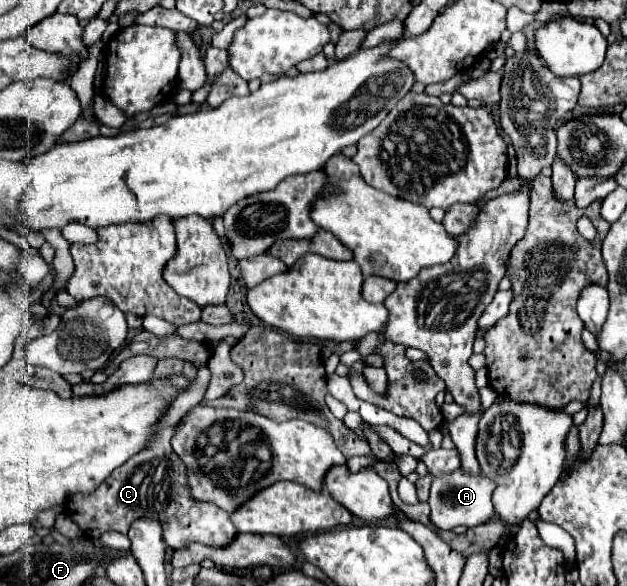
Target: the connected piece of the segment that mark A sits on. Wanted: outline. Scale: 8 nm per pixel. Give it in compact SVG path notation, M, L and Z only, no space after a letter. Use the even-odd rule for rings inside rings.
M456 468L452 474L434 476L430 488L430 520L434 526L442 530L450 530L454 526L480 526L496 516L492 504L492 492L496 490L496 482L486 478L484 474L468 474L462 468ZM448 510L448 512L446 512Z

